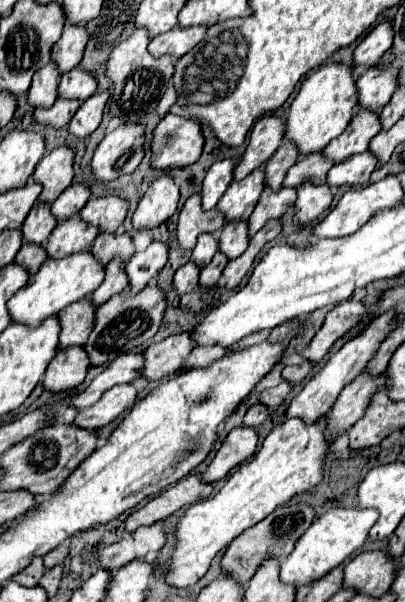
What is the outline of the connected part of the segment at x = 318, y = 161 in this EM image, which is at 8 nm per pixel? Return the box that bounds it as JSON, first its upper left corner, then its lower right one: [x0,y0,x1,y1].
[283,152,333,188]

